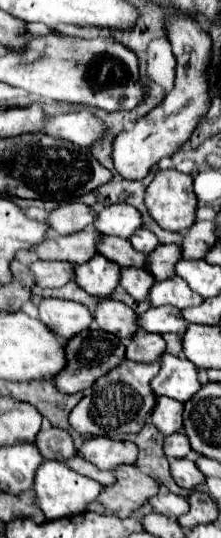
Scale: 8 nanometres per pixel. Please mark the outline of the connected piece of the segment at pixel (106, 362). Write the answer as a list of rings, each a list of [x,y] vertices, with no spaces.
[[[85,329],[77,335],[73,335],[71,339],[67,339],[65,357],[67,357],[65,367],[51,379],[51,383],[55,385],[55,389],[59,393],[71,395],[71,393],[89,389],[97,377],[101,377],[101,375],[109,373],[113,367],[117,367],[117,363],[125,357],[125,345],[115,335],[109,335],[99,329]]]

